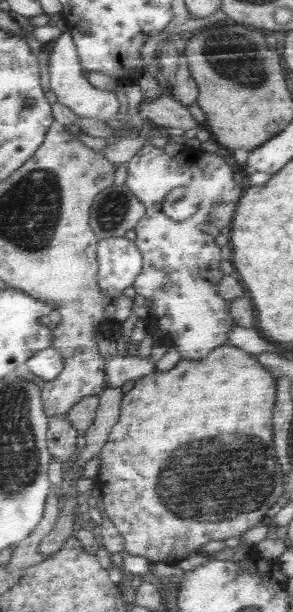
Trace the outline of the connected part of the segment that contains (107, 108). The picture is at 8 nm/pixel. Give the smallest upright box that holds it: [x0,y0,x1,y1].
[41,32,119,120]

